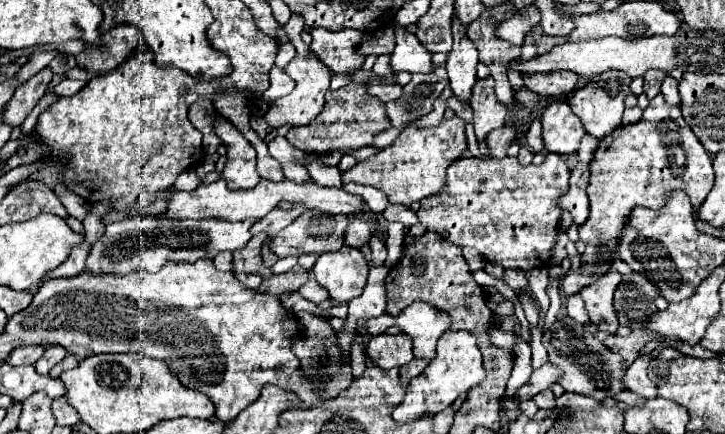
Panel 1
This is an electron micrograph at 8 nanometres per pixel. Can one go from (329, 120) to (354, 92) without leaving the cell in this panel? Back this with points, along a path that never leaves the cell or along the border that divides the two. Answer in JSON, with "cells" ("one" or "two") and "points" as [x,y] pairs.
{"cells":"one","points":[[333,115],[343,115]]}

